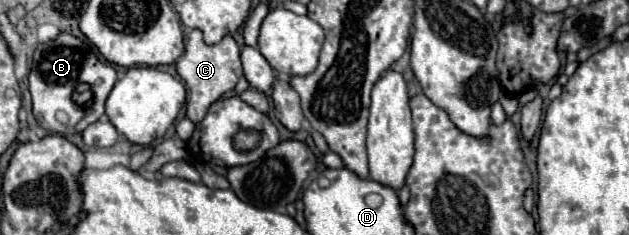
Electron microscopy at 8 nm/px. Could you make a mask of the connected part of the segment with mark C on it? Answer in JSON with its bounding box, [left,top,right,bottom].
[177,30,243,124]

